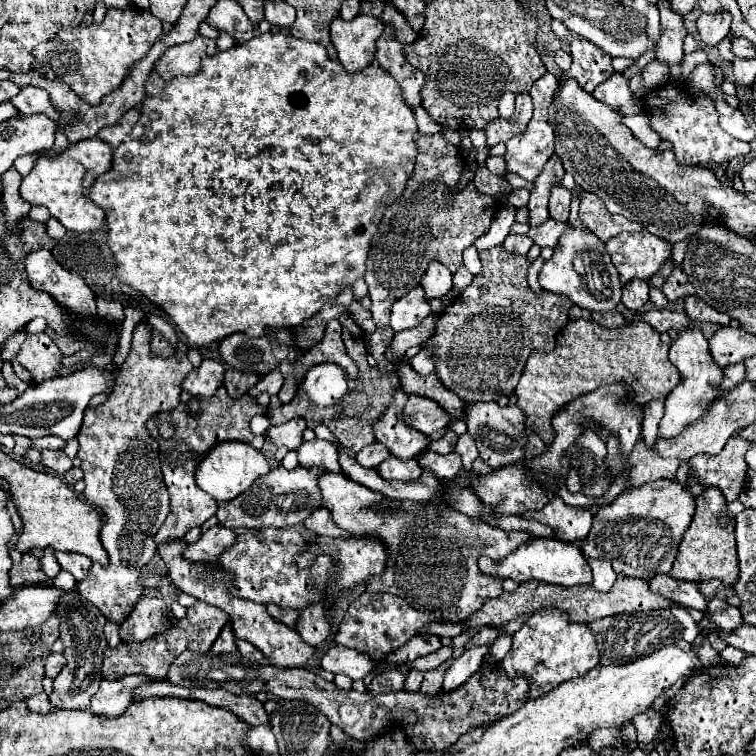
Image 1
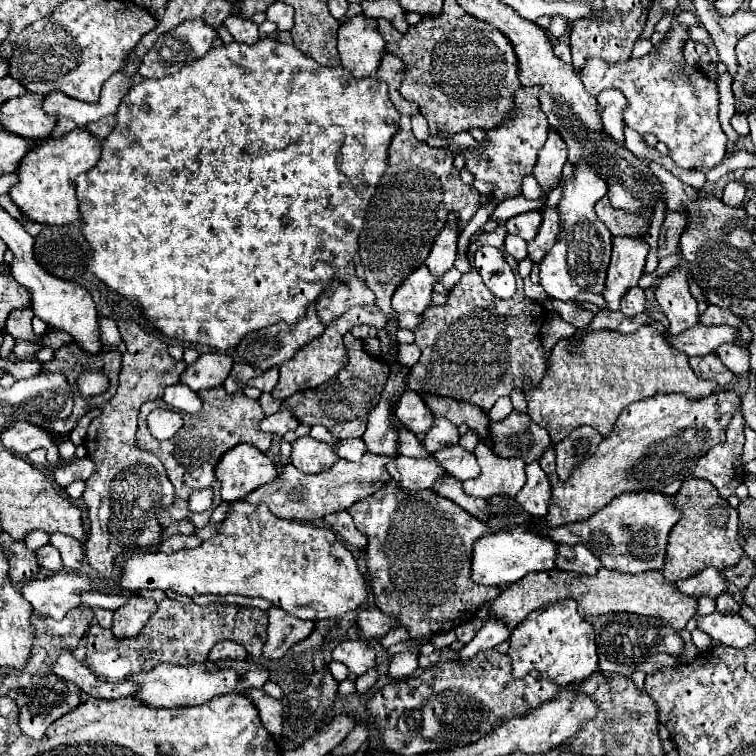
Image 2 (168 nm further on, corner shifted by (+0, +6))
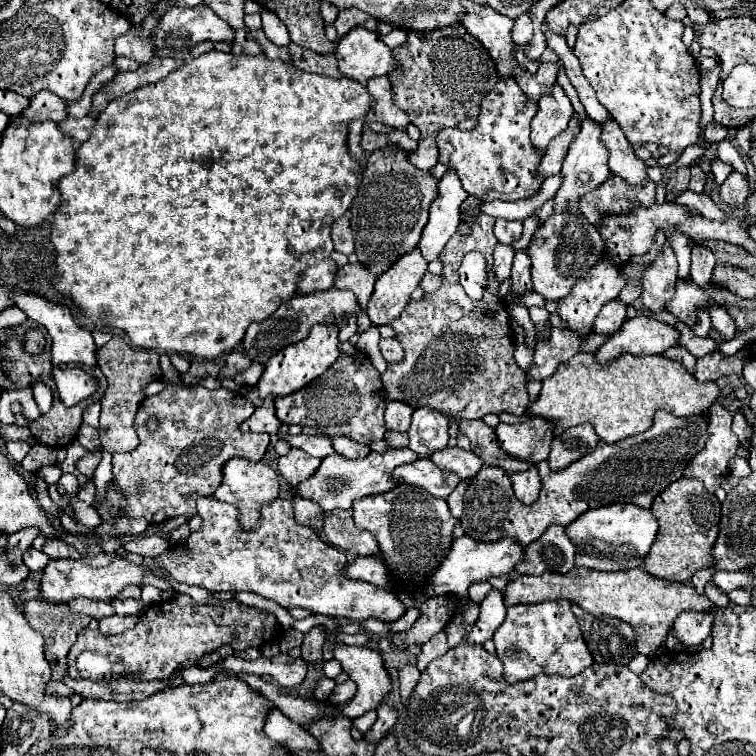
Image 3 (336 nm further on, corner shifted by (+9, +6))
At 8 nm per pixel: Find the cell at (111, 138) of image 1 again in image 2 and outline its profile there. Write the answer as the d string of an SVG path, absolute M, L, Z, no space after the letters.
M109 116L105 122L93 122L93 124L89 124L87 130L91 130L91 134L97 136L99 140L105 140L109 136L109 132L113 130L113 126L115 126L115 116Z

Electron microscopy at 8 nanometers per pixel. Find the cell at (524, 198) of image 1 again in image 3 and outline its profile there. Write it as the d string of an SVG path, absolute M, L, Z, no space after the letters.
M572 112L568 128L548 144L548 150L540 162L540 174L542 176L552 176L552 174L560 172L564 156L568 154L568 148L570 148L572 140L576 138L576 134L580 132L580 128L582 128L582 120L578 120L578 114Z

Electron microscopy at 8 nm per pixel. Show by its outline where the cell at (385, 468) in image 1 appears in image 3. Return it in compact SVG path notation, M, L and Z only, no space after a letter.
M420 458L412 464L402 464L394 472L394 480L424 488L436 498L448 498L452 490L460 484L460 476L456 476L454 472L440 470L430 458Z

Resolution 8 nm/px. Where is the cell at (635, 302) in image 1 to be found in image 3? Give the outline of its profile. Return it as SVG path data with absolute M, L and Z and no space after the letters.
M612 300L600 310L600 316L596 316L592 332L596 332L596 334L612 334L622 326L624 320L626 320L626 306L616 304L616 300Z

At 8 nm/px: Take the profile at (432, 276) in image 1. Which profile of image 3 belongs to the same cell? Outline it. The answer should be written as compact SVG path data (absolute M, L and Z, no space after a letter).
M448 168L448 172L438 182L438 196L430 204L430 218L418 242L418 248L428 262L438 260L446 242L458 232L460 206L466 198L468 192L462 188L460 178L452 168Z

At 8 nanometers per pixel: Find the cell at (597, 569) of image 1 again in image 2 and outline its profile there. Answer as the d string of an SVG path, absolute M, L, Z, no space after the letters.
M559 546L559 556L557 556L557 568L561 570L573 570L579 574L595 576L597 570L601 568L601 562L597 560L595 554L591 554L585 546Z

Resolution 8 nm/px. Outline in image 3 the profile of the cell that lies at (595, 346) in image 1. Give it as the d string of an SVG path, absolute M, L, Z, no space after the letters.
M586 352L586 354L576 354L570 360L562 362L558 370L548 380L542 382L540 398L534 404L530 404L530 412L532 416L544 416L546 420L552 420L556 424L556 434L562 434L572 426L590 422L602 442L614 444L628 436L646 432L652 426L656 410L664 410L674 416L696 416L696 414L708 416L710 408L718 402L718 396L720 396L720 388L716 386L716 382L700 384L680 362L668 360L660 354L646 356L646 358L624 354L608 366L600 366L594 362L594 354Z

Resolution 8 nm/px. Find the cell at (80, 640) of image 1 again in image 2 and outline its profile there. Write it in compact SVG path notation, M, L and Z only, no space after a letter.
M61 678L53 686L43 686L33 700L19 710L21 732L29 738L41 738L49 724L67 714L81 702L81 688Z

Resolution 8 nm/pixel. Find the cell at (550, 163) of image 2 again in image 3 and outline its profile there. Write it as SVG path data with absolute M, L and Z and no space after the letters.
M560 84L538 100L538 114L532 120L532 142L544 152L548 142L564 132L572 114L572 104Z

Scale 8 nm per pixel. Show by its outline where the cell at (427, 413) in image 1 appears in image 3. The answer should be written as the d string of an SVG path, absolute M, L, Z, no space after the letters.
M388 402L386 404L386 430L398 430L398 432L406 432L410 428L410 418L412 418L414 408L408 408L408 404L396 404L396 402Z

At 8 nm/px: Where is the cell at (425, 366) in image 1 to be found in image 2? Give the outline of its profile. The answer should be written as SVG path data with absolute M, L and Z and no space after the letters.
M401 344L401 360L405 360L405 364L409 368L413 368L421 358L421 350L417 348L417 344Z

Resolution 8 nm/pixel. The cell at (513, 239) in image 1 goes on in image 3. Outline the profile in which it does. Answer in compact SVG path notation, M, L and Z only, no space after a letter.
M498 244L494 248L494 266L492 266L492 274L496 276L498 282L508 280L510 276L510 268L512 268L512 260L514 260L514 250L512 246L502 246Z

